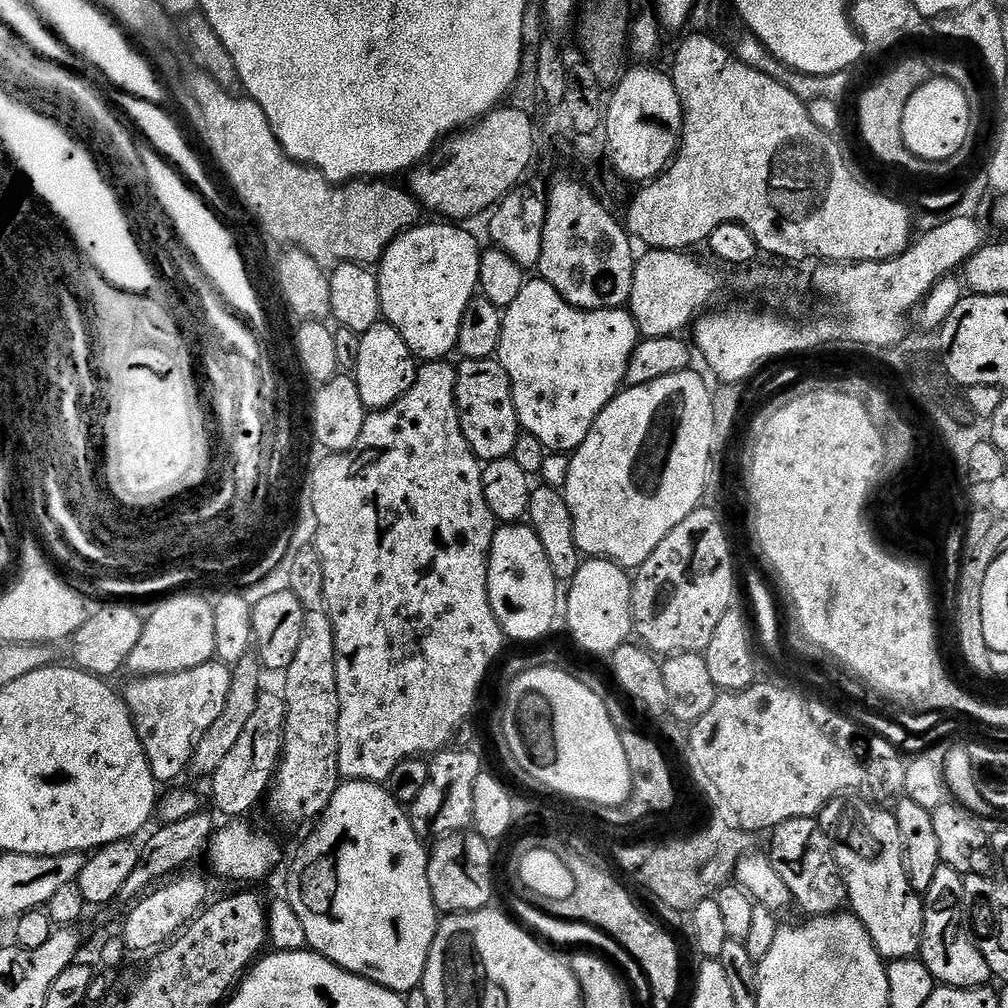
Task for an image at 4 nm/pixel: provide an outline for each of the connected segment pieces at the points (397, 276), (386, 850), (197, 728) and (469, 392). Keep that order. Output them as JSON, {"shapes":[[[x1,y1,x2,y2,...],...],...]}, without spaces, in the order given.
{"shapes":[[[436,222,440,224,421,223,415,228,409,228,408,231,401,234,398,239,389,246,386,254,378,262,378,279,380,282,380,310,383,319,387,323,394,326,394,330,398,330,398,334,402,334,402,338,406,338,406,346,410,346,412,355,421,361,443,360,451,357,451,352,457,351,456,343,458,342,458,330,462,326,462,314,466,314,466,306,472,301,473,296,477,295,480,286,480,254,482,244,479,244,470,233,467,227,457,226,452,222]],[[344,780,337,788,334,798,330,798,330,806,326,806,323,816,319,817,316,829,304,840,304,845,296,852,292,860,292,869,288,872,288,892,286,898,290,906,294,906,302,927,306,930,308,948,319,956,326,957,338,967,345,968,355,976,366,978,378,986,388,988,392,992,409,994,421,987,424,983,424,971,426,962,430,958,430,950,434,946,436,937,436,925,438,923,438,909,434,902,434,894,430,894,430,878,428,877,429,849,425,841,414,830,412,817,404,808,387,792,385,785,371,780]],[[209,662,169,676,141,676,129,681,128,689,123,689,122,692,124,704,136,724,138,738,146,750,154,778,158,782,176,780,188,772,188,763,192,761,198,742,202,742,202,734,206,734,206,730,214,726,214,718,218,718,218,714,222,714,222,706,226,706,226,698,230,694,232,668,227,664]],[[499,359,459,361,456,369,456,405,462,422,462,434,470,442,470,450,482,462,507,460,522,431,514,410,512,383]]]}

